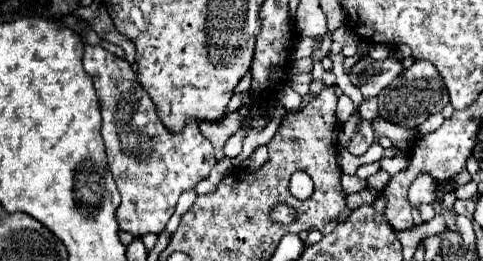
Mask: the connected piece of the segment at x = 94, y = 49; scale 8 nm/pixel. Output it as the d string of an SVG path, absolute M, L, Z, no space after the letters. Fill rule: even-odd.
M87 44L83 56L83 67L94 81L102 109L102 137L108 167L122 195L122 203L116 211L120 229L134 237L144 237L146 233L158 235L176 211L178 197L206 179L216 165L214 147L194 121L190 121L182 133L166 131L152 99L138 83L128 61L118 59L104 47Z

